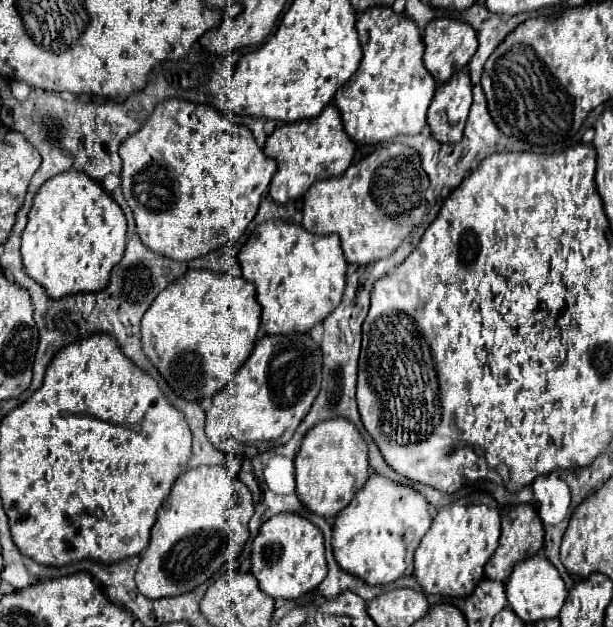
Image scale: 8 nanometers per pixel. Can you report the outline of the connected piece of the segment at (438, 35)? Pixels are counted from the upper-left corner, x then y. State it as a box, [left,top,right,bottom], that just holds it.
[423,17,477,83]

